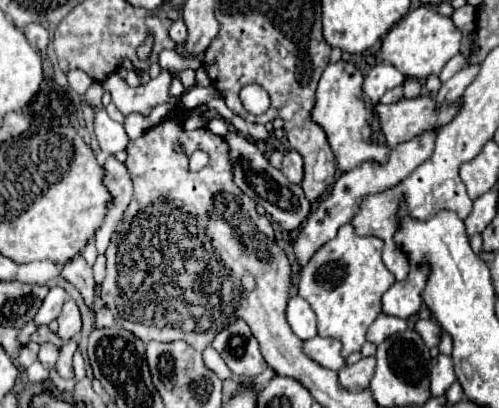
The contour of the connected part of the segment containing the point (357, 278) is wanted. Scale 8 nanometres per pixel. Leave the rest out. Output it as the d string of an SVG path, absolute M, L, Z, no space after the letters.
M346 223L338 229L338 235L324 243L312 259L300 269L300 283L298 283L298 295L302 295L314 309L318 319L318 335L320 337L334 337L342 343L342 357L346 359L350 353L360 351L360 347L366 343L366 329L372 325L372 321L380 315L380 299L390 285L394 285L394 277L390 277L390 271L382 263L382 247L384 243L378 237L358 237L352 223Z

